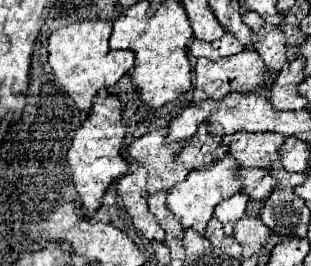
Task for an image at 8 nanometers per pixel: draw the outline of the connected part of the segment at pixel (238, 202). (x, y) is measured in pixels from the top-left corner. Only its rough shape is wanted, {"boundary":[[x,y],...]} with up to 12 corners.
{"boundary":[[234,194],[220,202],[214,218],[230,236],[238,218],[246,212],[248,198]]}

